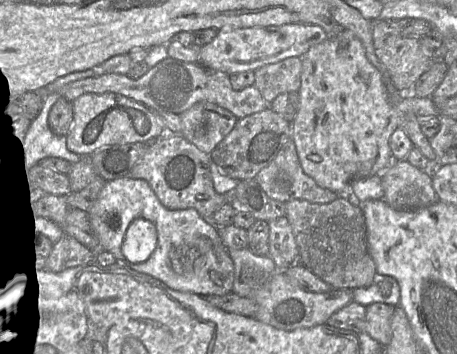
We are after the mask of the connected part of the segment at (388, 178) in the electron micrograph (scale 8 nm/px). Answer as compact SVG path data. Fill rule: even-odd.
M406 160L393 161L381 174L381 181L384 191L383 200L396 210L413 211L439 201L432 186L432 175L412 166Z

